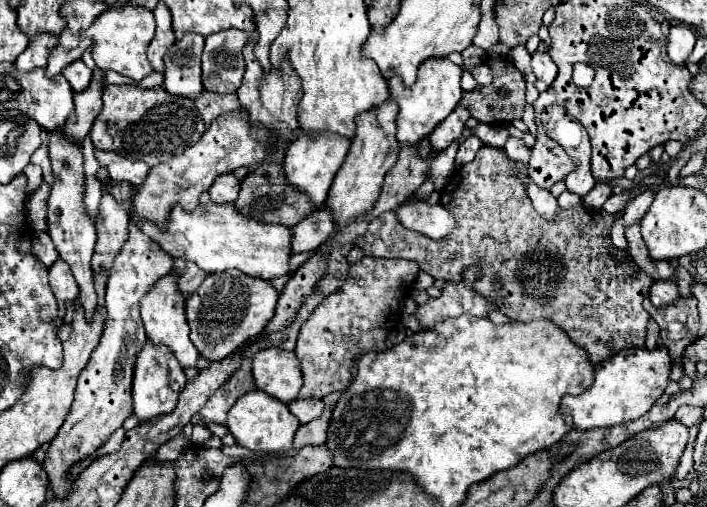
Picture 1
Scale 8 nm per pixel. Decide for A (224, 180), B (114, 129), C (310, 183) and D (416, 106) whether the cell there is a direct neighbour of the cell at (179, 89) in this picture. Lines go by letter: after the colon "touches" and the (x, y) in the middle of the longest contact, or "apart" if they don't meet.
A: apart
B: touches (175, 95)
C: apart
D: apart

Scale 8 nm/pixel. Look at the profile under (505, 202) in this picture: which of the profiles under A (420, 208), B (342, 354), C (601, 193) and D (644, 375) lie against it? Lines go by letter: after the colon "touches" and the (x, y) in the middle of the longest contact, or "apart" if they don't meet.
A: touches (424, 234)
B: touches (396, 257)
C: touches (591, 208)
D: touches (618, 352)

